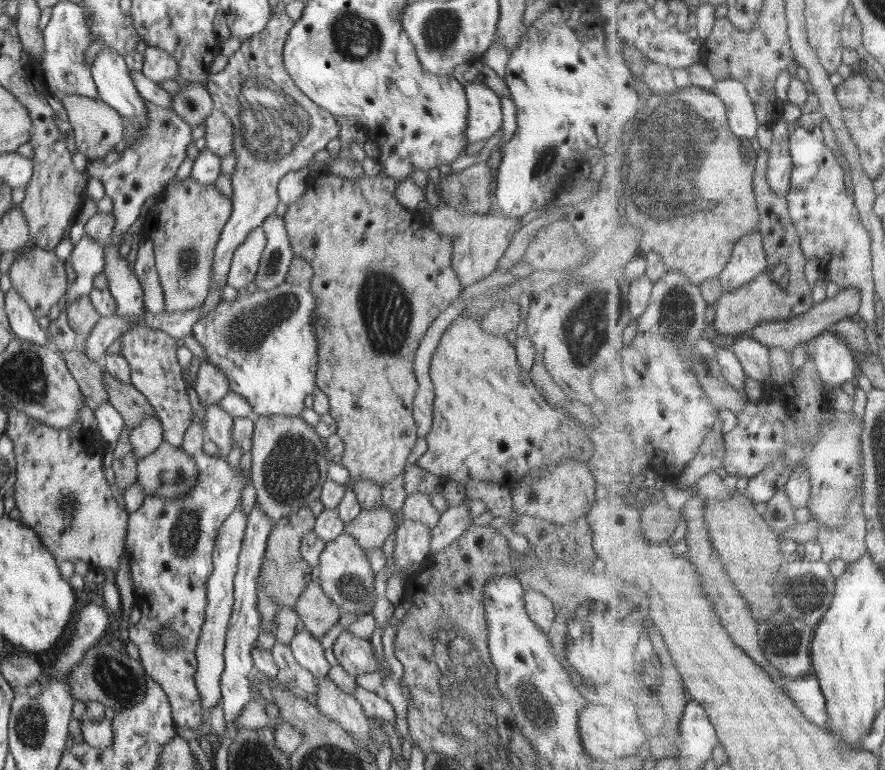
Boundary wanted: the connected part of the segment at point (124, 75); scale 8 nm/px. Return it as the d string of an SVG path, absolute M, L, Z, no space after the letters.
M102 48L91 65L99 100L135 126L137 132L148 123L146 101L135 89L124 57Z

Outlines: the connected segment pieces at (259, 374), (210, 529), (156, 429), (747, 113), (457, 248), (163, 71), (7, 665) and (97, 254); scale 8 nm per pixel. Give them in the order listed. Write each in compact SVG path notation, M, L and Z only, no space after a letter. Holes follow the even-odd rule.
M288 281L282 282L280 286L272 288L272 290L257 290L250 295L239 295L237 294L234 301L223 301L210 310L205 316L194 324L191 329L192 335L198 342L204 347L206 353L206 359L200 358L201 362L206 361L207 363L215 364L215 367L219 368L228 378L230 384L230 391L241 394L246 400L253 406L254 412L258 418L270 415L284 415L298 417L304 410L304 400L306 396L310 396L317 389L316 384L316 371L318 368L318 351L319 351L319 340L314 326L314 315L317 307L317 298L314 296L311 287L303 287L300 285L291 284Z
M193 411L193 423L188 427L184 435L184 442L180 449L184 450L198 468L198 481L188 491L184 499L172 499L168 502L160 495L148 495L144 503L136 512L129 513L127 523L127 556L131 570L132 582L134 583L134 606L139 607L141 618L139 622L128 628L128 640L139 648L139 660L144 667L145 674L157 682L167 694L171 704L171 715L176 726L186 729L194 729L204 723L204 714L201 707L200 693L196 686L194 675L197 669L195 648L199 639L201 626L205 621L207 605L207 583L213 571L213 550L215 538L220 532L223 523L228 516L240 504L242 491L246 486L246 476L242 468L232 468L227 460L216 458L216 455L206 456L202 452L202 421ZM162 629L174 629L179 634L181 644L165 648L159 644L159 632Z
M156 415L147 416L141 426L129 432L129 442L137 460L154 453L164 441L163 424Z
M719 79L714 88L730 108L731 129L736 135L756 138L760 132L757 104L745 82L738 79Z
M500 212L496 214L464 215L459 223L460 230L453 241L452 270L463 287L484 279L497 269L497 264L511 243L519 228L520 219L509 217Z
M148 46L143 54L142 72L156 83L180 78L177 60L162 48Z
M8 656L1 659L1 671L8 684L13 688L26 688L32 682L40 680L42 666L36 660L22 656Z
M85 234L78 244L74 245L68 260L76 272L76 279L69 284L65 294L67 305L92 290L94 276L104 268L104 245Z

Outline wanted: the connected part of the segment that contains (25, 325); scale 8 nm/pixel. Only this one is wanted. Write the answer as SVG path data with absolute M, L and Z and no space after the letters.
M12 288L5 293L5 311L16 337L36 344L48 345L47 331L40 328L28 303Z

